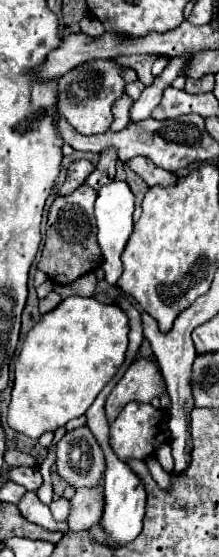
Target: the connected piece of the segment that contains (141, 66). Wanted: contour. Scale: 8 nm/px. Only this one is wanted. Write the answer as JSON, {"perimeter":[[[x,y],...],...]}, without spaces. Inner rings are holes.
{"perimeter":[[[134,55],[134,57],[117,57],[114,58],[118,63],[124,63],[128,67],[132,67],[136,73],[138,73],[138,79],[144,83],[144,85],[150,85],[152,83],[152,63],[156,61],[154,55]]]}

